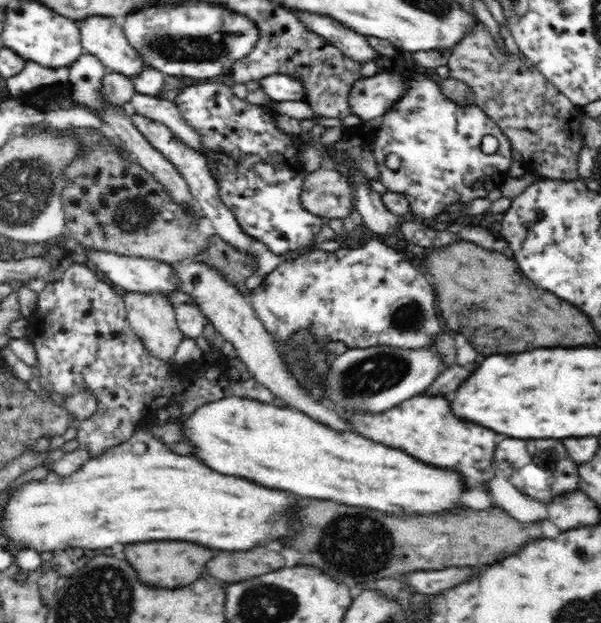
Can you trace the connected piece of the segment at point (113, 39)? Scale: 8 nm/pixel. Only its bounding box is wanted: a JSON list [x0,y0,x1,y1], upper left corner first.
[78,16,148,77]

